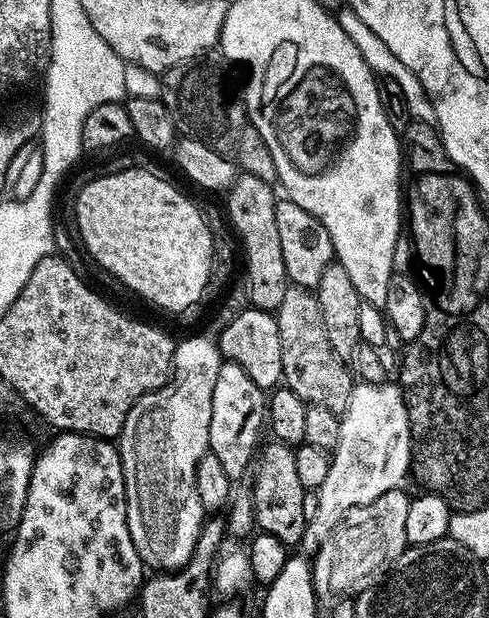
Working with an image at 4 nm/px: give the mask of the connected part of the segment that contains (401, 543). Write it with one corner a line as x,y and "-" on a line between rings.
395,489
376,497
376,501
360,505
356,510
349,511
332,529
322,545
317,556
318,563
322,566
314,571
314,594
319,600
326,601
329,595
333,597
350,597
355,594
367,581
373,580
392,560
400,557
400,553
408,545
405,535
405,522
411,500
406,497
405,490

